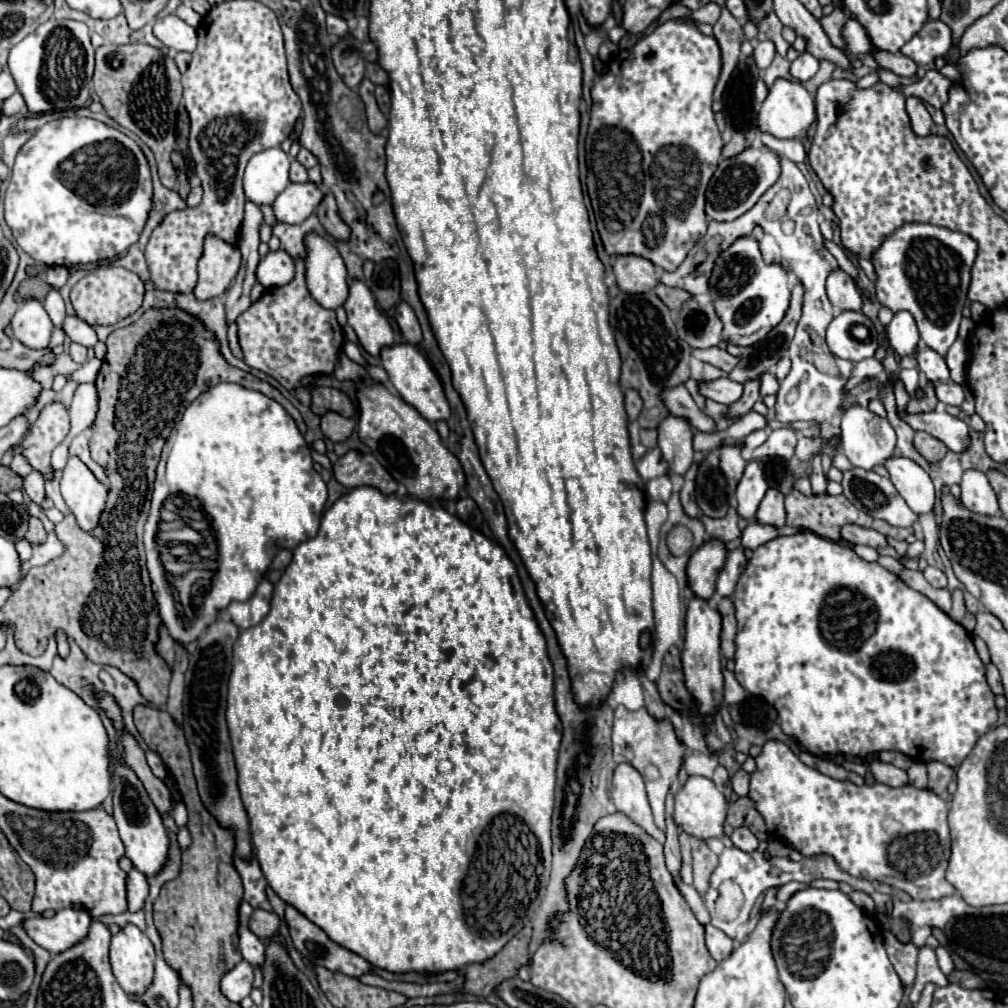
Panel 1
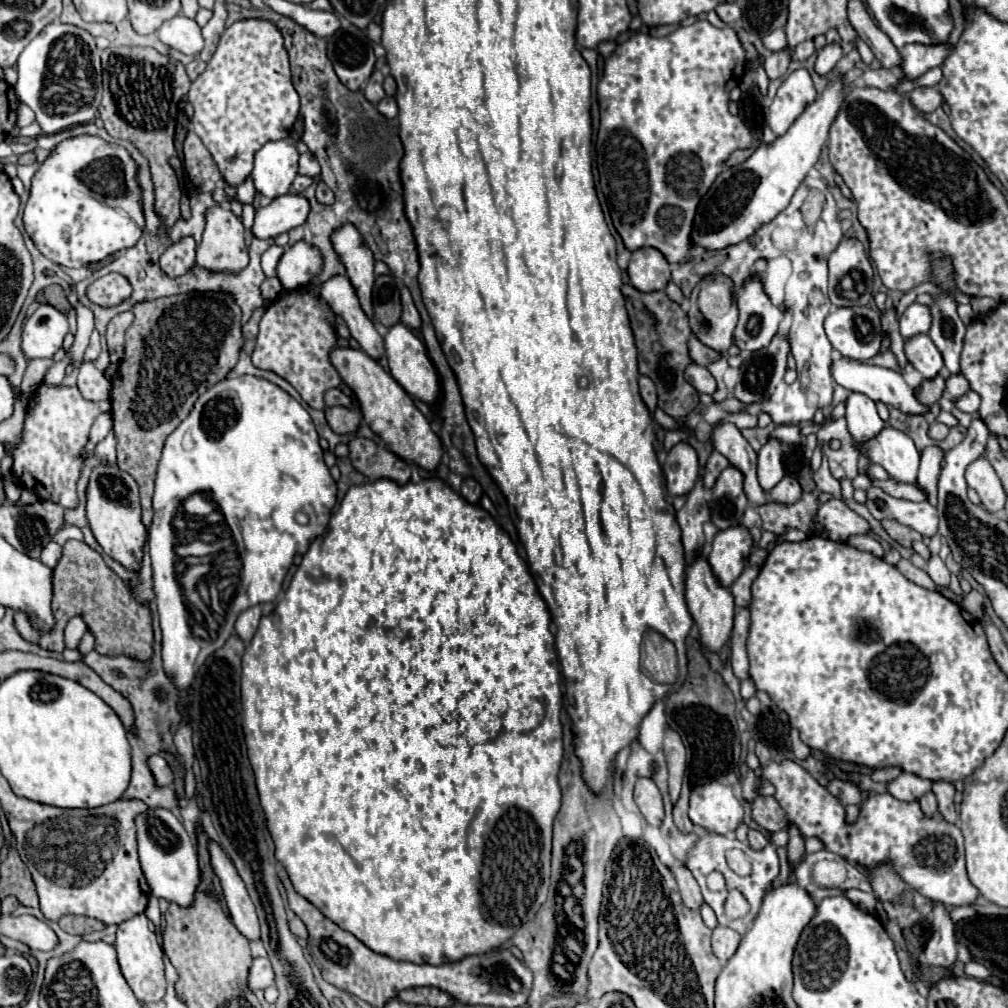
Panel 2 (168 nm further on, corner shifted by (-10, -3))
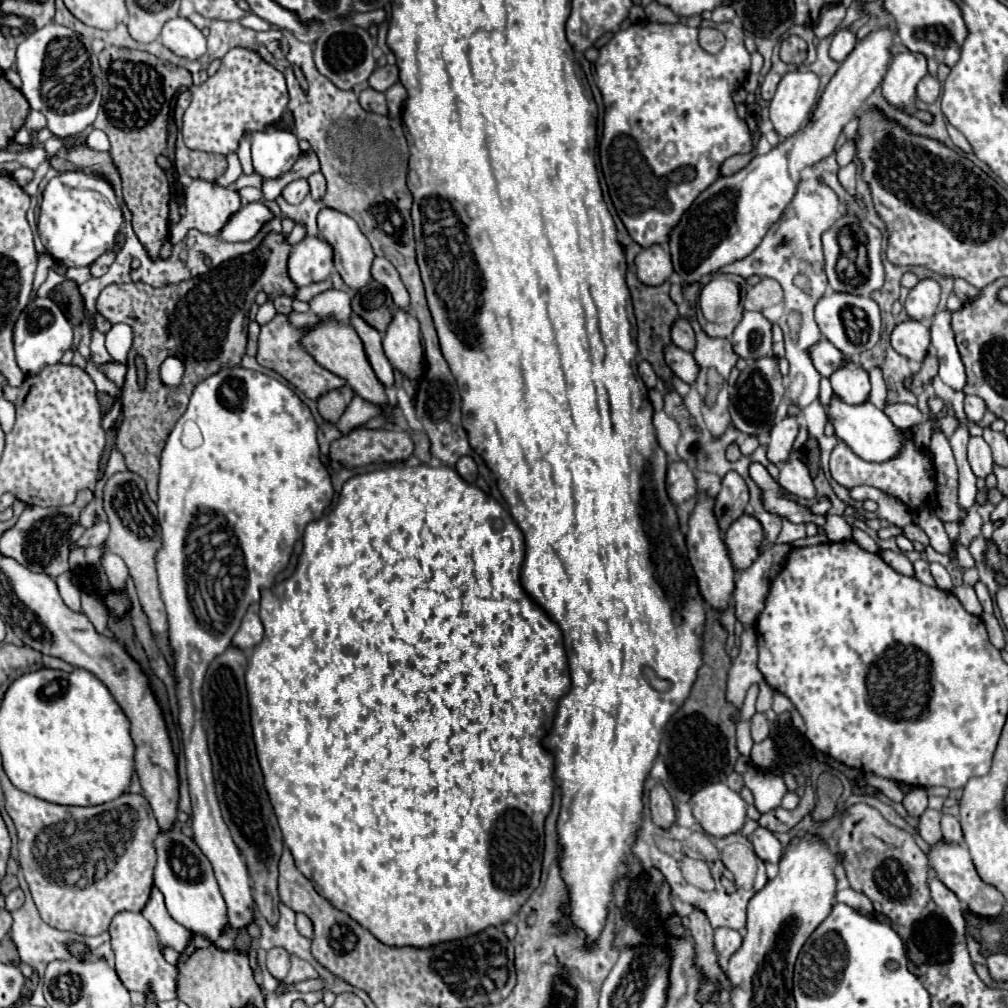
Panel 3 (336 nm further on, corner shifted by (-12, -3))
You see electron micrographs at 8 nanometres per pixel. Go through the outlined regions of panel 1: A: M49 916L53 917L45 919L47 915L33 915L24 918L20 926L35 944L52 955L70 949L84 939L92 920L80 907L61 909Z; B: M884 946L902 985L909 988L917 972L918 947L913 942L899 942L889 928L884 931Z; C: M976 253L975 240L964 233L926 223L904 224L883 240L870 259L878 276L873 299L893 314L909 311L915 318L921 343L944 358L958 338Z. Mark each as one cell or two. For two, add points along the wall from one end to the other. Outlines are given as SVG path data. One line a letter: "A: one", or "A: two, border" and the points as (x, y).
A: one
B: one
C: one

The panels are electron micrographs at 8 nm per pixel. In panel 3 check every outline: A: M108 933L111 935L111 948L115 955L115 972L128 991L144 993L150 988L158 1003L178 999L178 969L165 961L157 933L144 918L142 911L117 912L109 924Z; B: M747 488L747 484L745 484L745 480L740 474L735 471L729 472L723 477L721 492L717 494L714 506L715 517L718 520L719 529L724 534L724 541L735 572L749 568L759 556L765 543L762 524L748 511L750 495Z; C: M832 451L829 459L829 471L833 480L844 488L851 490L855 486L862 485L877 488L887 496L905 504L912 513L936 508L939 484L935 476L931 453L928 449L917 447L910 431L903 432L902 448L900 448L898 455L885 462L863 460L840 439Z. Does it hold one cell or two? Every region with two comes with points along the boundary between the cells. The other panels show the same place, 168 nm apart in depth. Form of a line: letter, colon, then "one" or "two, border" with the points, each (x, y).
A: one
B: two, border (747, 511), (725, 531), (724, 535)
C: one

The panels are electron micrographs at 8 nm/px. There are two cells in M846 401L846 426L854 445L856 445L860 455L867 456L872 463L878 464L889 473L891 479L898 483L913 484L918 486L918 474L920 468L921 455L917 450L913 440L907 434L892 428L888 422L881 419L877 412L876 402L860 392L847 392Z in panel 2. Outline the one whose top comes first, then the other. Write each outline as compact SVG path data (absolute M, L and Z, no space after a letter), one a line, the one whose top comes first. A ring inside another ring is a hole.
M847 392L846 401L846 426L856 447L863 447L867 442L878 436L882 428L888 425L888 422L881 419L877 412L876 402L871 400L865 394L860 392Z
M886 425L886 427L882 428L881 432L878 433L878 436L873 437L873 440L857 449L860 451L860 455L864 454L872 463L883 467L883 469L889 473L891 479L893 478L893 480L896 480L898 483L902 482L903 484L918 486L919 482L917 481L917 478L922 454L920 454L913 443L913 440L911 440L907 434Z

